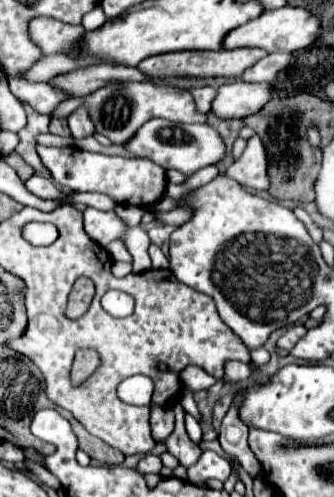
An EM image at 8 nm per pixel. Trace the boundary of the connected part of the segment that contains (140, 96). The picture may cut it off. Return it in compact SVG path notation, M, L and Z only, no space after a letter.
M111 82L93 94L85 98L67 98L63 100L55 110L53 118L67 118L71 116L79 106L85 106L89 110L89 116L95 124L95 130L103 136L107 136L113 144L127 142L141 124L145 124L149 118L167 118L175 122L205 122L205 116L195 110L193 98L187 90L177 86L165 86L165 84L151 84L151 82Z

